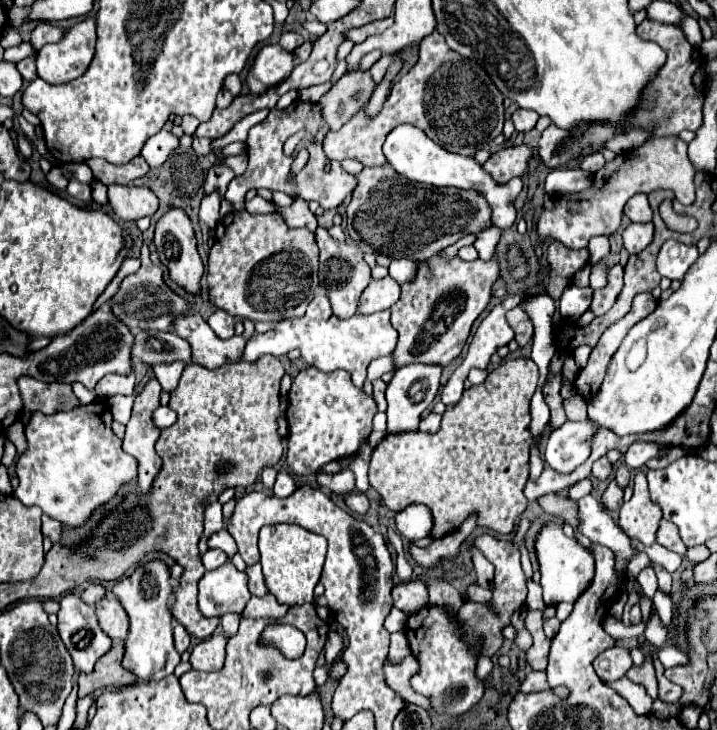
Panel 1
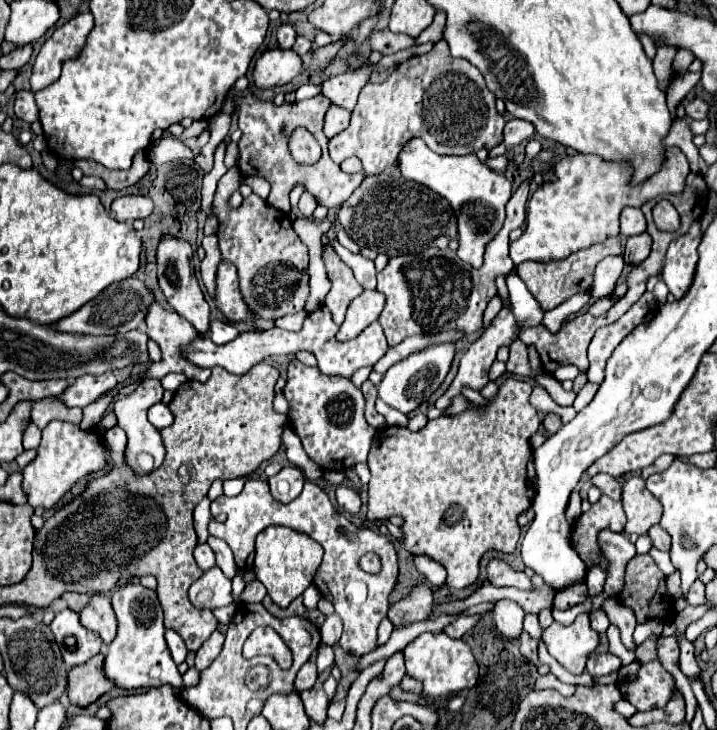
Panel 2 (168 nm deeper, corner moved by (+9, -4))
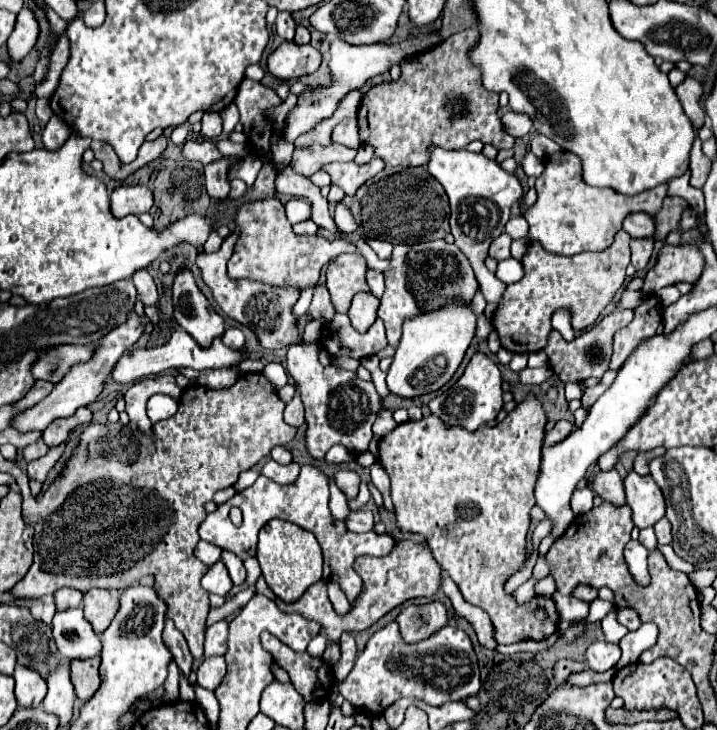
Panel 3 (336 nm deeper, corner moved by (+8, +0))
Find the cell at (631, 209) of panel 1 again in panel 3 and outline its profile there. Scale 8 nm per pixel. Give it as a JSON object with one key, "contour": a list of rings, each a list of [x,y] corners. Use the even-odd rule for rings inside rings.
{"contour":[[[634,212],[634,214],[626,216],[624,230],[632,238],[648,238],[654,234],[654,220],[652,220],[652,216],[646,216],[646,212],[642,212],[642,214]]]}

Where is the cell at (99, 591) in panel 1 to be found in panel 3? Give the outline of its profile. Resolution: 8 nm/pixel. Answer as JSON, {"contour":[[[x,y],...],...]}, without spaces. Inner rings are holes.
{"contour":[[[60,588],[56,590],[54,598],[56,598],[56,608],[58,610],[68,610],[68,608],[78,608],[82,604],[82,592],[74,590],[74,588]]]}

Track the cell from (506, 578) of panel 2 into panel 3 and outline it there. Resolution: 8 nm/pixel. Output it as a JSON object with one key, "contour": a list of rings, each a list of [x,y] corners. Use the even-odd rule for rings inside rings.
{"contour":[[[546,576],[546,578],[542,578],[542,580],[536,580],[534,590],[536,590],[538,596],[552,596],[552,594],[556,592],[554,578],[552,578],[552,576]]]}

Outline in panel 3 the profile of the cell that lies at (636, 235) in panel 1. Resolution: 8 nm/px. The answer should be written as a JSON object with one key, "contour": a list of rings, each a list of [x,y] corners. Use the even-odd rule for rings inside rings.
{"contour":[[[634,238],[630,242],[632,248],[632,266],[636,270],[646,268],[650,256],[652,256],[652,248],[654,248],[654,240],[652,238]]]}

